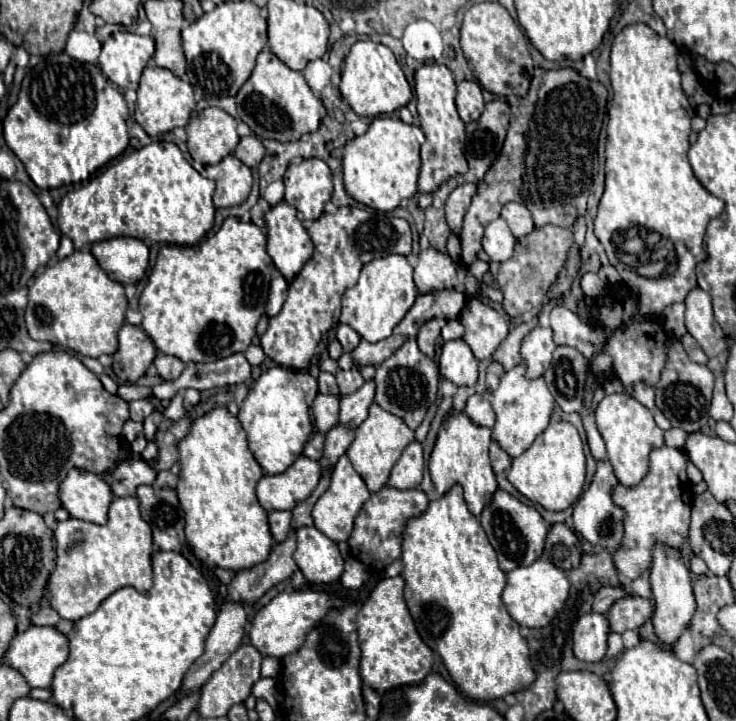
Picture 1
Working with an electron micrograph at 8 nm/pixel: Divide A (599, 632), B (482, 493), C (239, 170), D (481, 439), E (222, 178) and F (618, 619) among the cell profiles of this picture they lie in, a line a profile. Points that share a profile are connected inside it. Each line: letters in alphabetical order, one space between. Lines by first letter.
A
B D
C E
F

